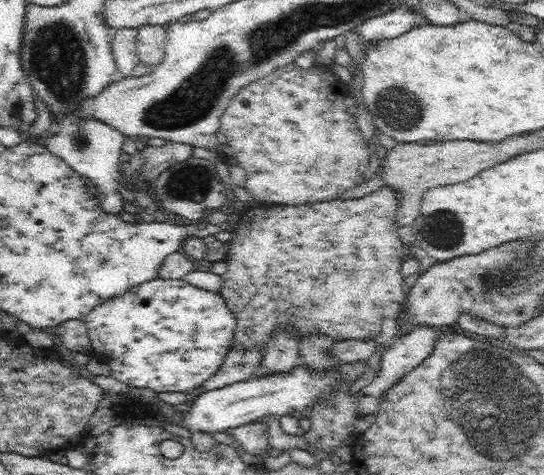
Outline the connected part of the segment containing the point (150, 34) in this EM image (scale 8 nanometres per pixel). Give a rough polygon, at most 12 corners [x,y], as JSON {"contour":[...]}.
{"contour":[[162,25],[136,28],[141,63],[163,60],[166,31]]}

